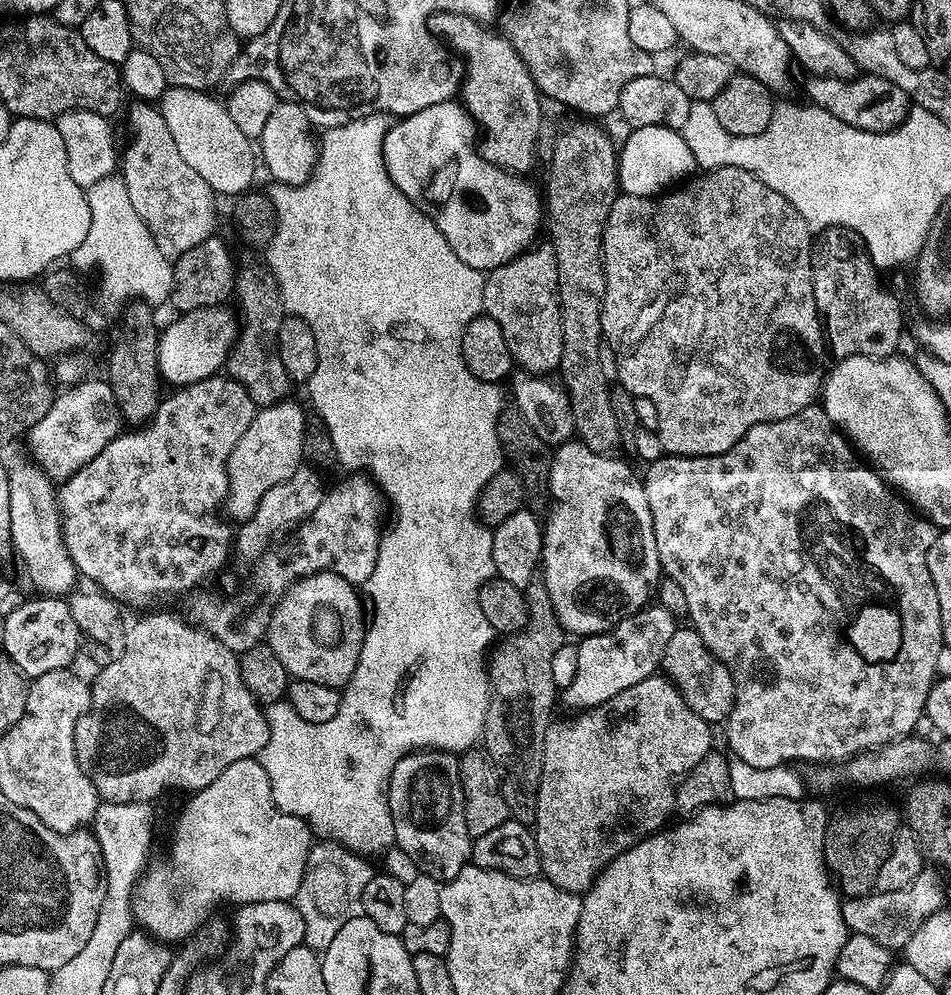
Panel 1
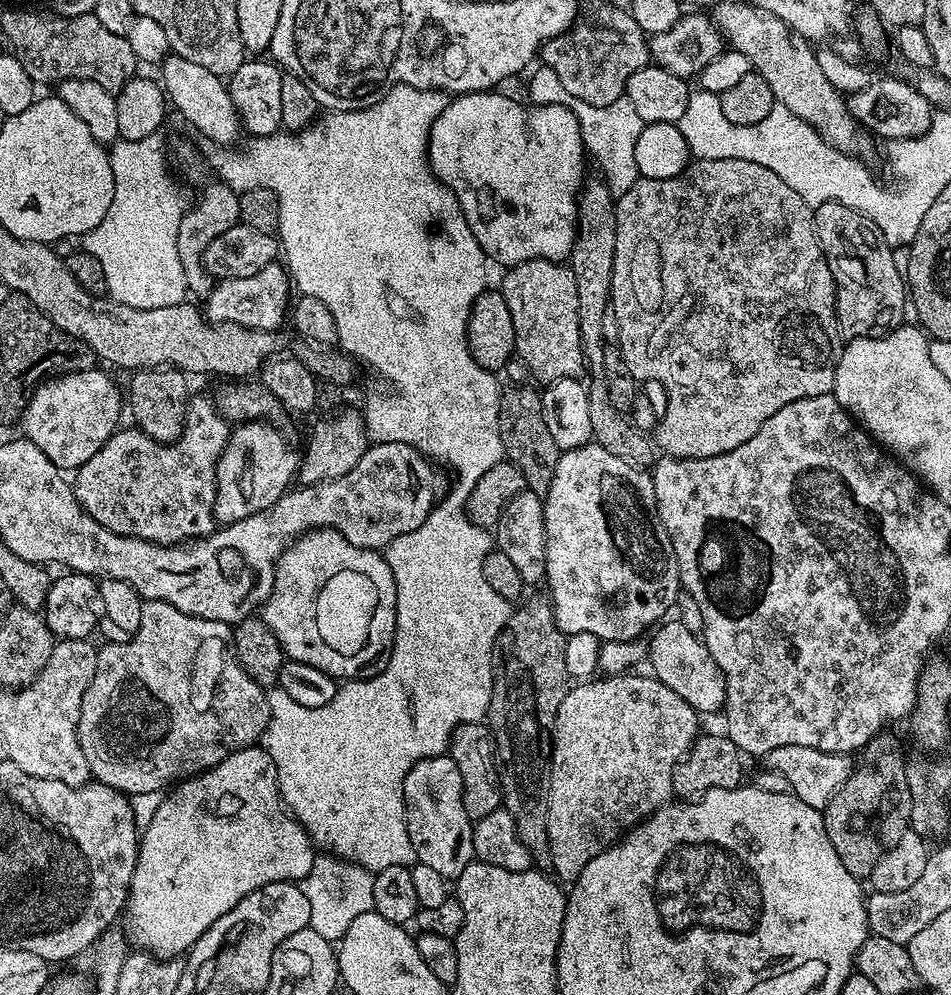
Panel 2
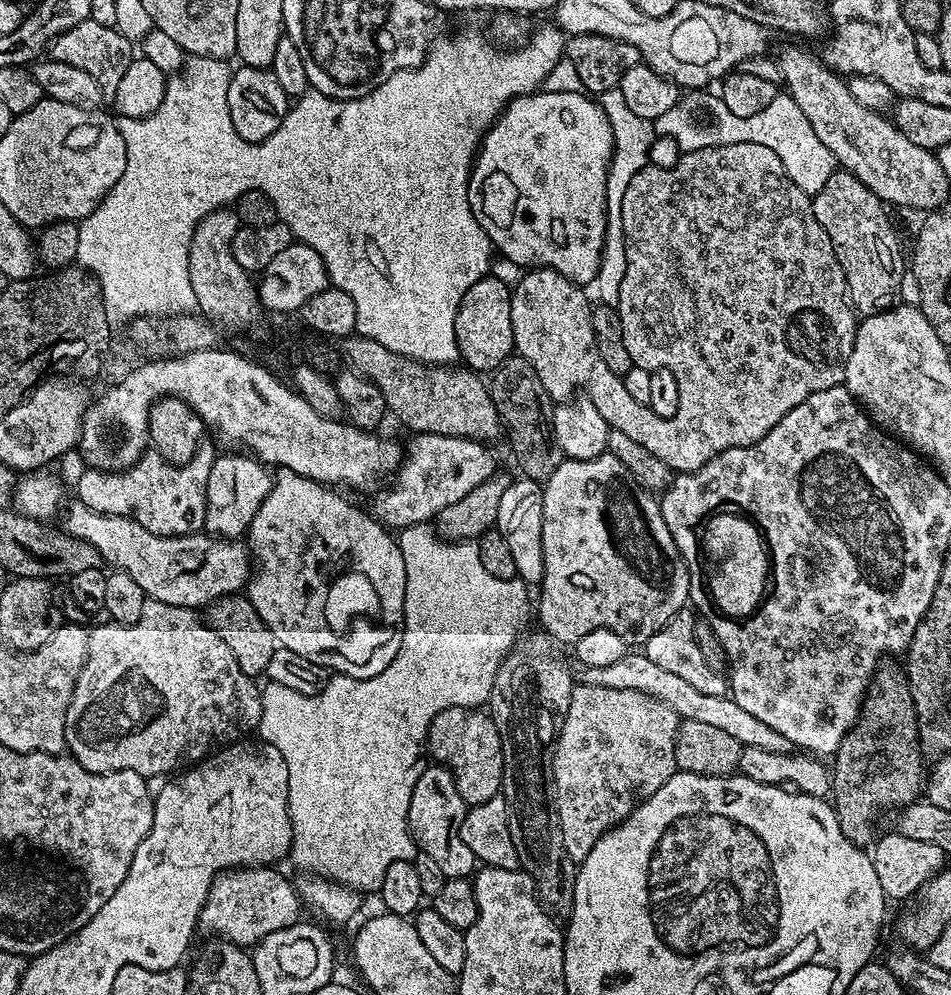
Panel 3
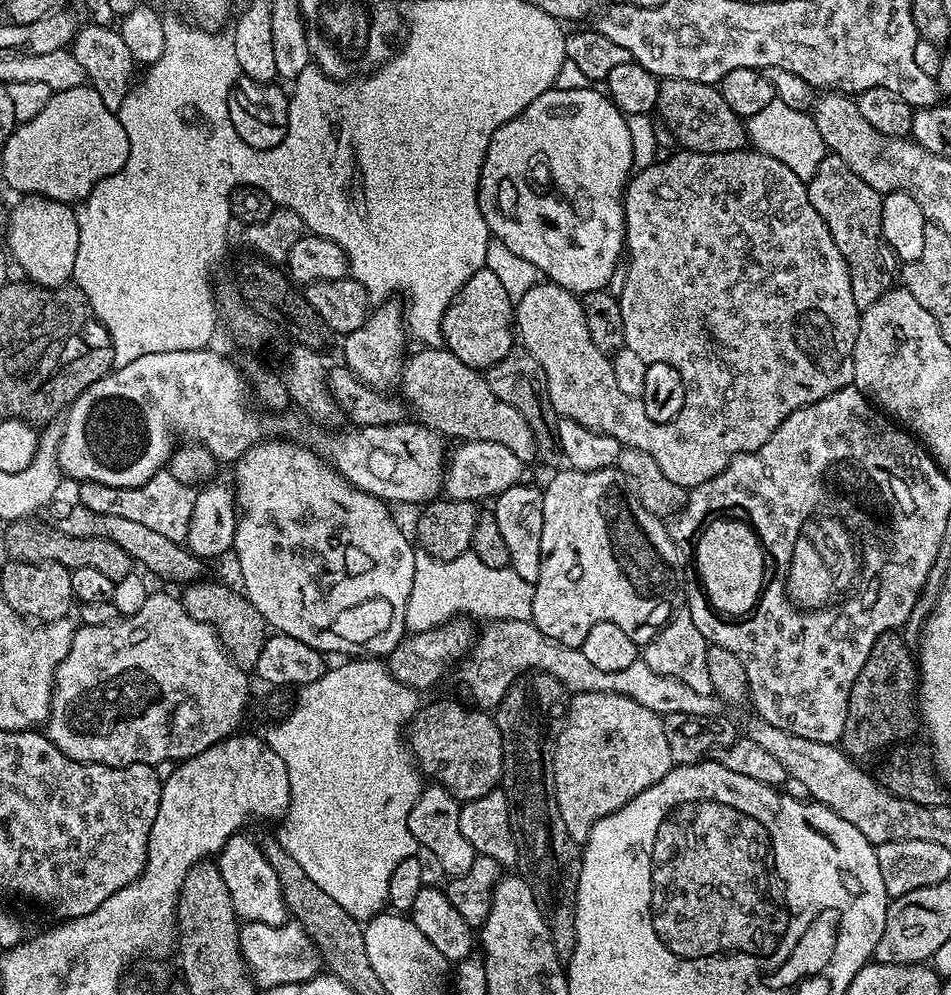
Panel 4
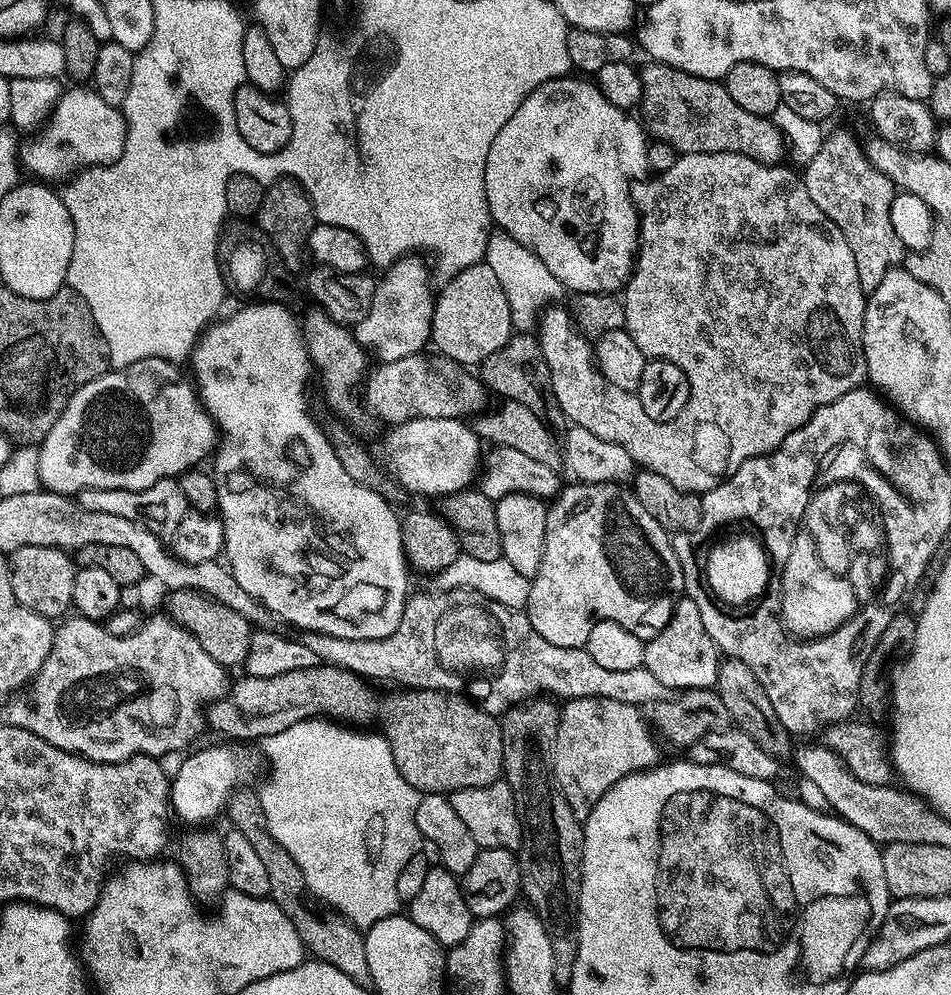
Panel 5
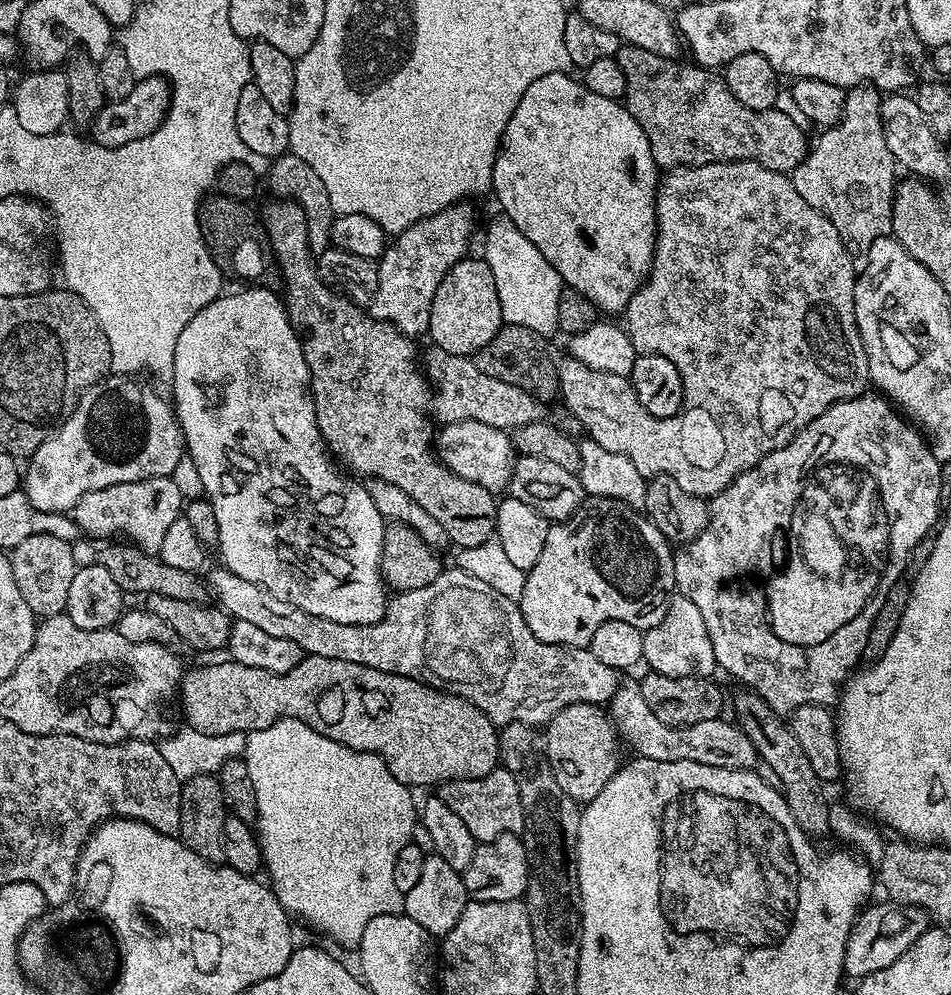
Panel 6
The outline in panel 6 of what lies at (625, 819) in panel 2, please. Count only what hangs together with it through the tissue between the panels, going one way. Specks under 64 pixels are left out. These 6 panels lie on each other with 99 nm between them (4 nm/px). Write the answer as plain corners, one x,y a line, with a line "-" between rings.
571,704
558,714
554,714
546,725
546,754
554,774
558,778
558,786
577,802
593,800
614,778
614,774
622,767
620,760
620,744
622,737
616,731
611,715
599,704

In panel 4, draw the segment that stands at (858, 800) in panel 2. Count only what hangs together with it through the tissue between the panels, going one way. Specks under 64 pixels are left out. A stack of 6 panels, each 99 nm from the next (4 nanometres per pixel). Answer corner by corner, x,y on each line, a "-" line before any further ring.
899,631
883,632
873,642
870,654
850,690
850,702
846,710
842,748
848,756
872,756
875,752
884,752
891,744
899,740
908,740
918,728
918,660
908,649
909,641

